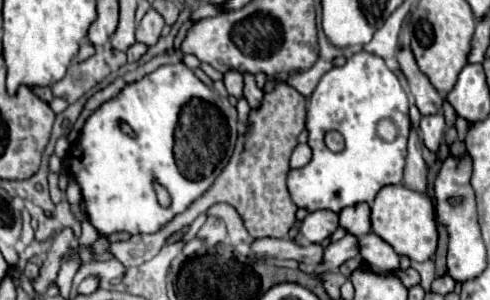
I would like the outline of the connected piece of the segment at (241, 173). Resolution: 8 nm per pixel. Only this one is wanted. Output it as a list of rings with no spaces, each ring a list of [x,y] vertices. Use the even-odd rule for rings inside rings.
[[[279,82],[273,92],[265,94],[261,108],[251,110],[245,132],[237,138],[235,152],[213,186],[161,230],[153,234],[135,234],[127,242],[111,244],[115,258],[123,262],[123,266],[139,266],[151,260],[165,246],[171,234],[179,232],[183,226],[189,226],[199,214],[207,212],[209,206],[217,202],[227,202],[241,214],[251,238],[287,238],[291,226],[295,224],[297,212],[297,206],[287,190],[287,172],[291,170],[289,156],[297,146],[297,136],[305,128],[305,108],[307,102],[295,88],[291,88],[287,82]]]

